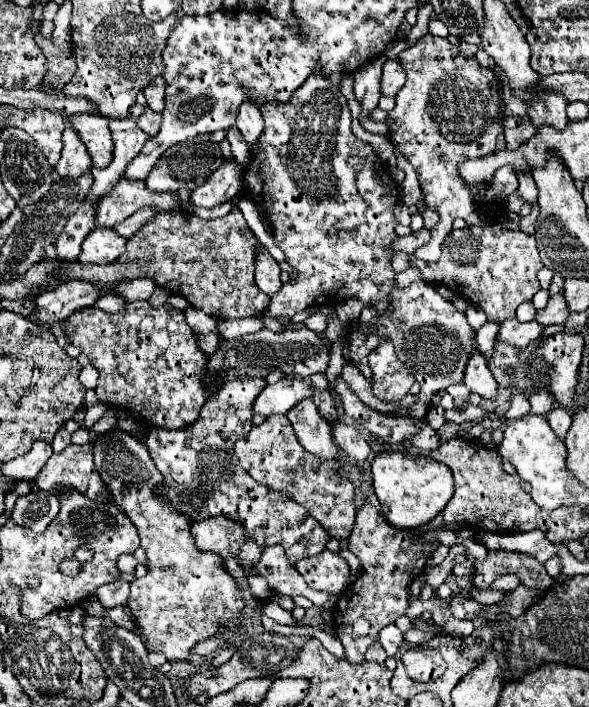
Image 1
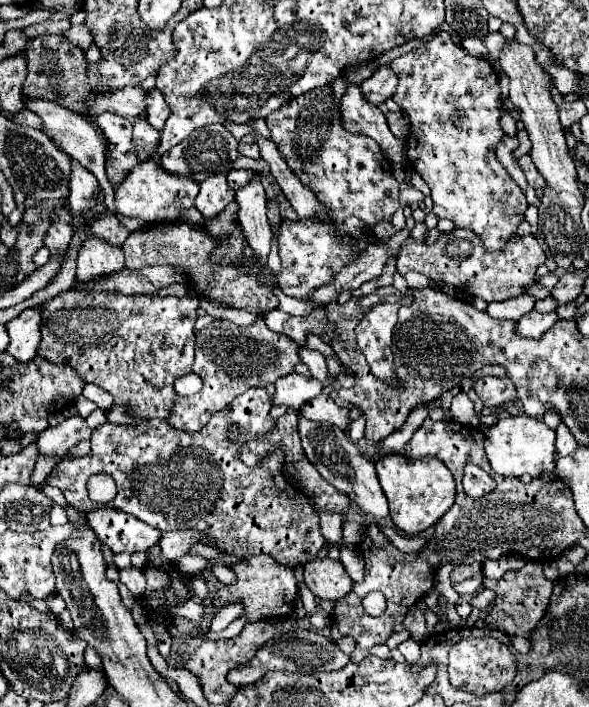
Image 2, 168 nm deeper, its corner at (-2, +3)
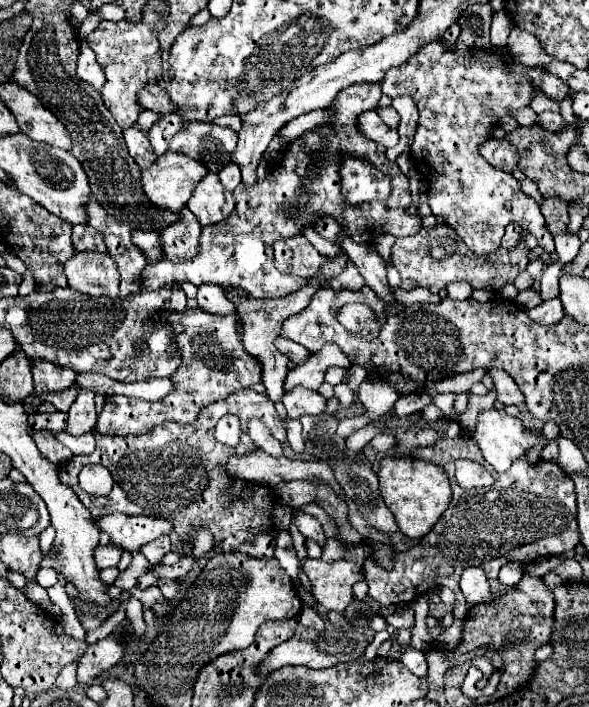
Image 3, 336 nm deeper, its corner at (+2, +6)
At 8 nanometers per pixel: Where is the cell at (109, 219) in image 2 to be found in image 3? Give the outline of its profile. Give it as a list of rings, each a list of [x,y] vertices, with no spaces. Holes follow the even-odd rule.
[[[78,224],[72,228],[72,242],[78,252],[84,252],[84,250],[106,252],[106,244],[102,242],[100,232],[90,228],[88,224]]]

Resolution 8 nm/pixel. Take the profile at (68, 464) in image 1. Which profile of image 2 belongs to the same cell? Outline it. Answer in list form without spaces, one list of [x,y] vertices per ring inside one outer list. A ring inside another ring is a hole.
[[[252,387],[246,393],[238,395],[234,403],[230,403],[226,409],[218,411],[218,415],[212,415],[208,425],[202,427],[202,431],[196,433],[186,433],[170,427],[166,419],[144,419],[138,423],[138,427],[114,427],[114,423],[104,423],[110,425],[110,433],[104,431],[104,427],[92,429],[92,451],[86,457],[64,457],[46,477],[48,485],[58,487],[66,501],[76,507],[78,511],[86,513],[96,507],[88,497],[86,483],[90,475],[96,473],[108,473],[116,485],[118,485],[118,495],[106,503],[106,507],[120,509],[124,513],[134,515],[136,519],[148,523],[150,527],[164,531],[176,531],[176,529],[198,529],[208,535],[208,543],[224,549],[226,553],[234,553],[238,557],[250,557],[250,555],[260,555],[268,553],[278,563],[288,565],[288,567],[298,567],[304,565],[306,561],[312,561],[318,557],[318,551],[326,545],[326,539],[322,537],[320,531],[320,517],[310,507],[308,499],[304,493],[292,483],[288,475],[284,475],[284,455],[278,451],[278,455],[270,455],[264,463],[258,467],[246,467],[240,459],[240,447],[244,441],[254,439],[256,435],[262,435],[274,427],[274,419],[268,417],[272,403],[270,395],[264,387]],[[236,427],[240,431],[238,439],[232,441],[228,439],[230,429]]]

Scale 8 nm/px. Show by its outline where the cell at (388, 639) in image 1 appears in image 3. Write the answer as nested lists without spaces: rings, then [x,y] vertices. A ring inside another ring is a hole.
[[[406,648],[406,654],[402,656],[402,662],[406,664],[406,668],[412,672],[412,674],[416,674],[416,676],[426,676],[428,674],[428,664],[426,664],[426,656],[424,656],[424,652],[420,652],[420,650],[414,650],[414,648]]]

